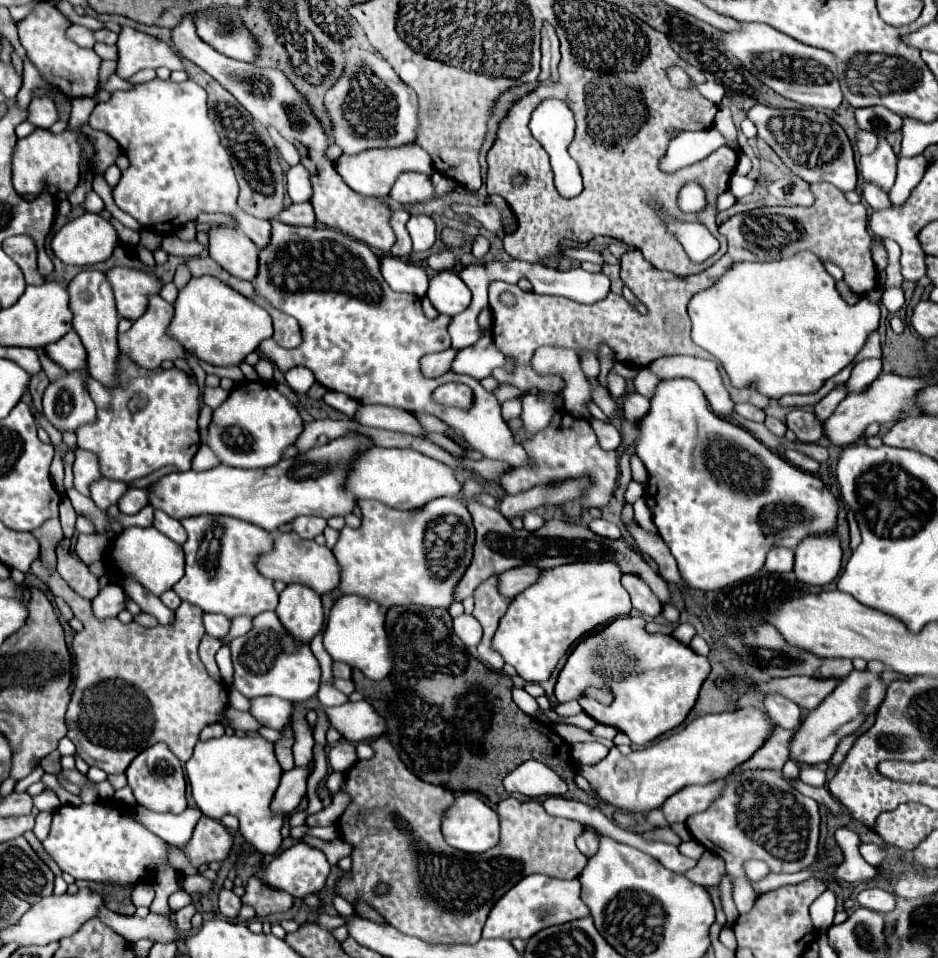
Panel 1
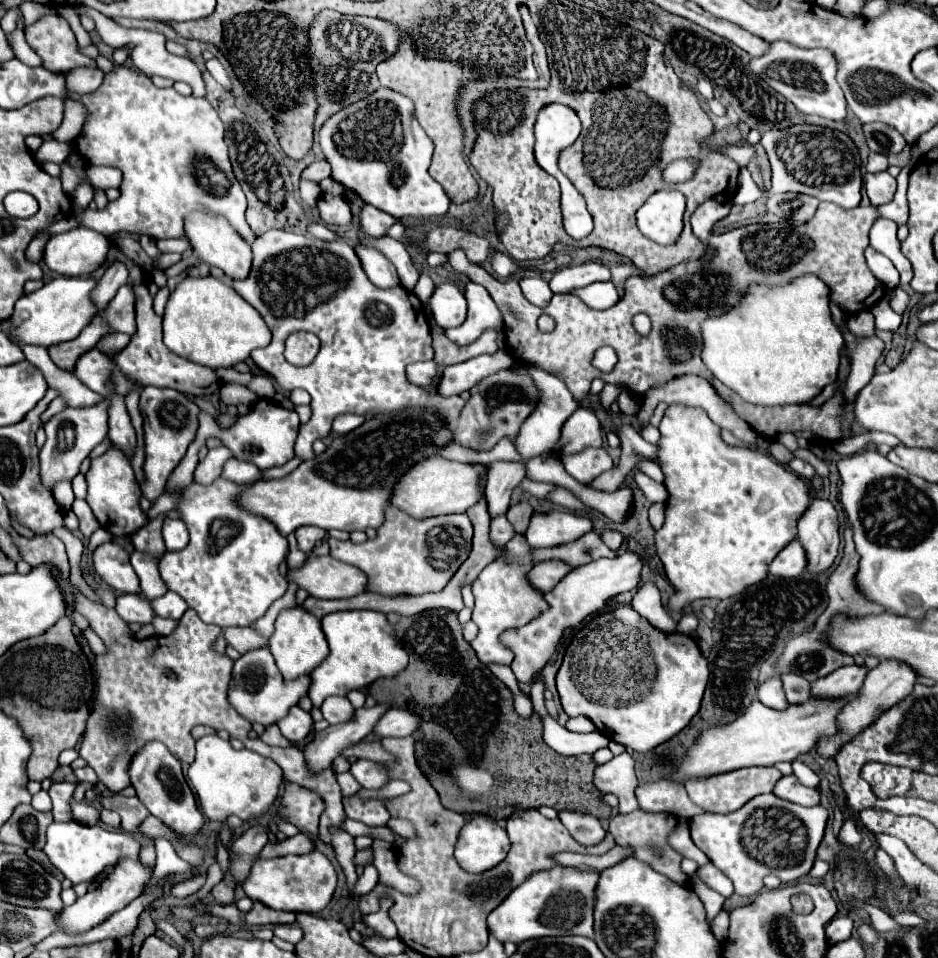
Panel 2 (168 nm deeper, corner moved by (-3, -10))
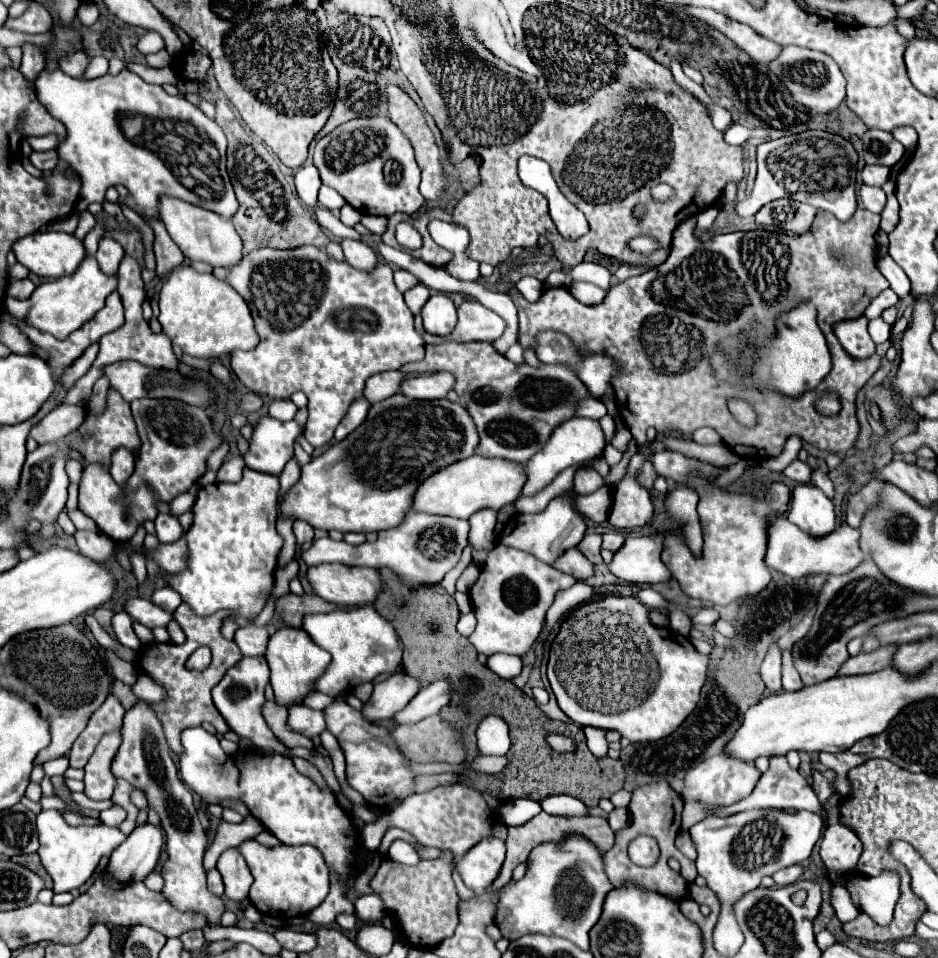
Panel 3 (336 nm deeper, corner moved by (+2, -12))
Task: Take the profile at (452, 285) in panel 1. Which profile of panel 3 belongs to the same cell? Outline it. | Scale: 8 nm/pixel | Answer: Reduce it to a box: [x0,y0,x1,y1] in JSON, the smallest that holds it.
[421,294,457,336]

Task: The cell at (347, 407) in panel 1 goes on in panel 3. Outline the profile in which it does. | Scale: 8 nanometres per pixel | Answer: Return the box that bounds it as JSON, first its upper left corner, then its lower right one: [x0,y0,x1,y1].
[335,398,369,440]

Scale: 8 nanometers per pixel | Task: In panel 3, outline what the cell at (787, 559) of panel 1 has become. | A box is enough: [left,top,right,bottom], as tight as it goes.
[765,516,867,578]

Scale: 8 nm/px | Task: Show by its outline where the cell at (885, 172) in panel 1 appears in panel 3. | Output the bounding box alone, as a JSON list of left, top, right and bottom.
[859,184,887,214]

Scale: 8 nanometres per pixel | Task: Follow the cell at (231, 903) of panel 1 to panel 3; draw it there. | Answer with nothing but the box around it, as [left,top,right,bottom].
[207,868,223,896]

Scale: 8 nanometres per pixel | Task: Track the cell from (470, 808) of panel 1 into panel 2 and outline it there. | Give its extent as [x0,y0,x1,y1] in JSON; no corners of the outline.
[456,816,510,872]

